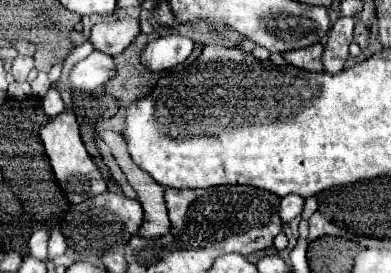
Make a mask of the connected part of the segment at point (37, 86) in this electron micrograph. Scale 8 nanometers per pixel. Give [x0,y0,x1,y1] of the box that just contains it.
[31,73,51,97]

